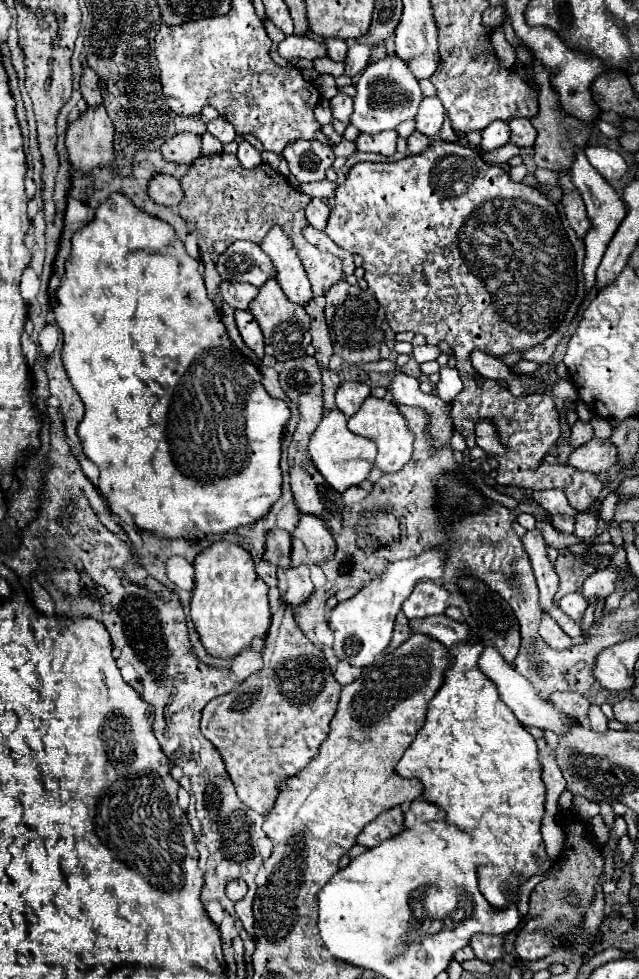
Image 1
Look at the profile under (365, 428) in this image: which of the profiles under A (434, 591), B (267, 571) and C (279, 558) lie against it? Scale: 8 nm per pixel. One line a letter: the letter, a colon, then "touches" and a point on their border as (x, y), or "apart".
A: apart
B: apart
C: apart

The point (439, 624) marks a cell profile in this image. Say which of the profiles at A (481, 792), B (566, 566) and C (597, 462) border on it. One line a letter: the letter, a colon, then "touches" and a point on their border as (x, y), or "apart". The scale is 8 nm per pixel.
A: touches (460, 643)
B: apart
C: apart

